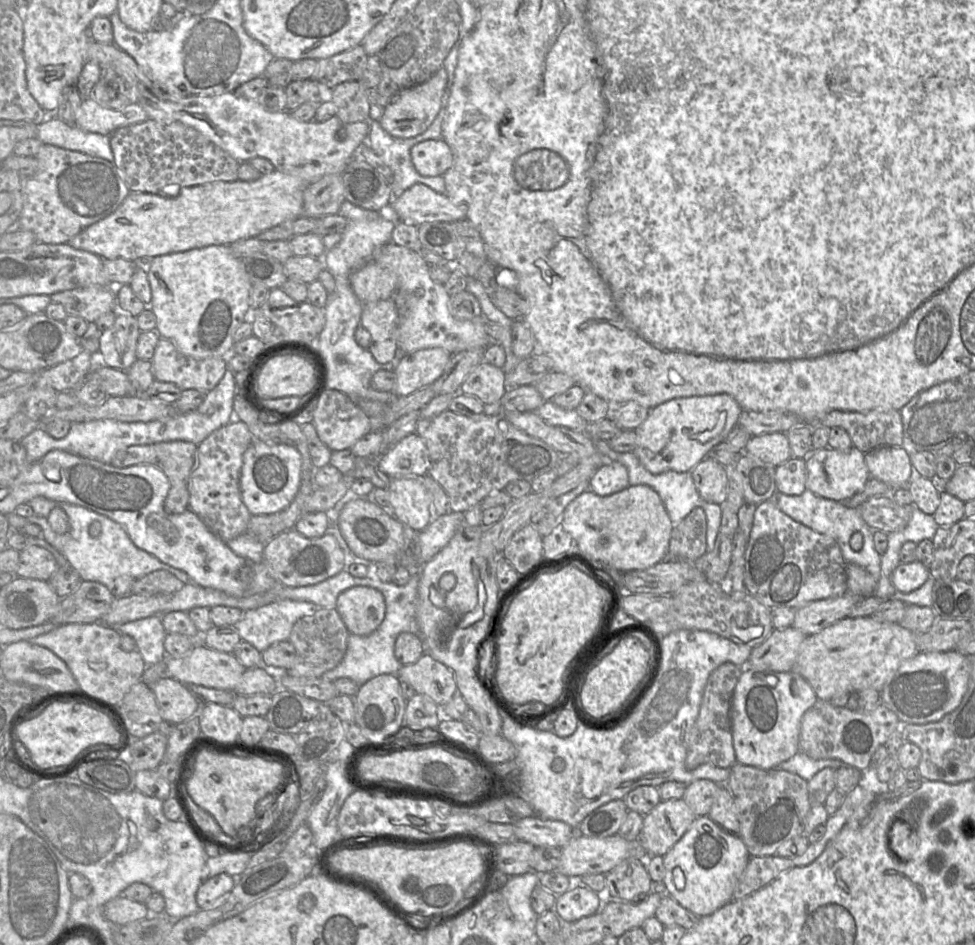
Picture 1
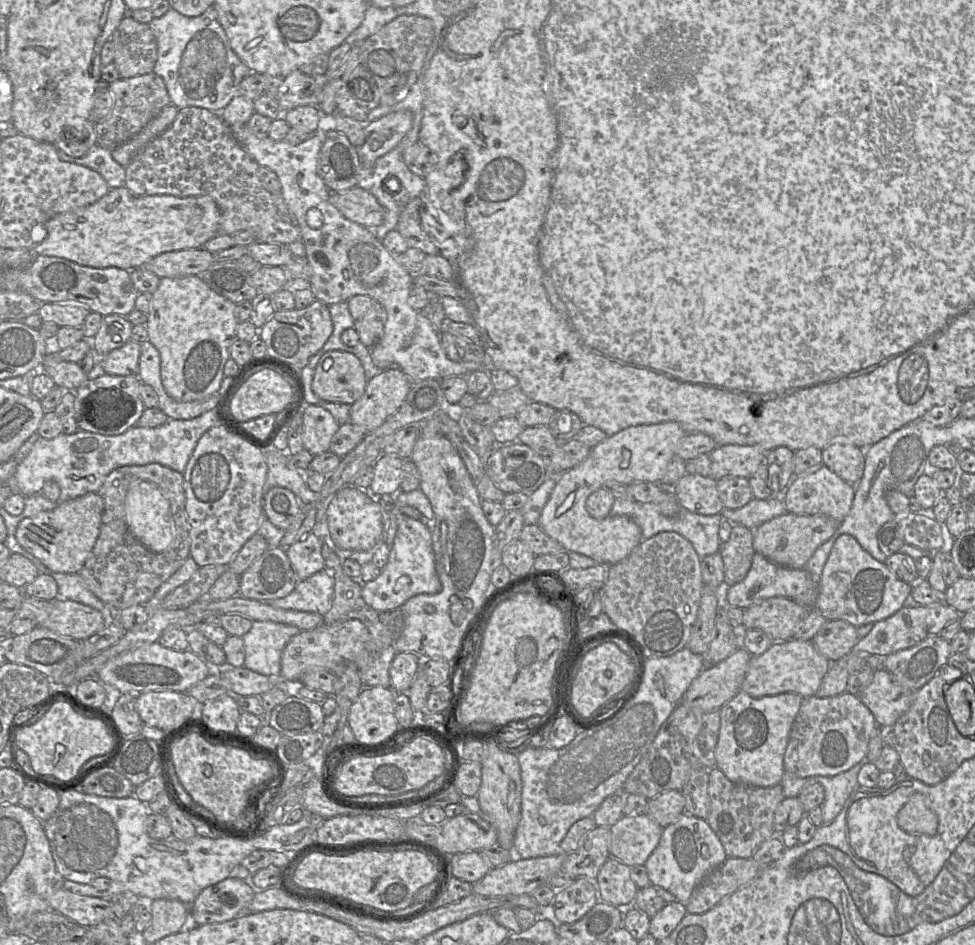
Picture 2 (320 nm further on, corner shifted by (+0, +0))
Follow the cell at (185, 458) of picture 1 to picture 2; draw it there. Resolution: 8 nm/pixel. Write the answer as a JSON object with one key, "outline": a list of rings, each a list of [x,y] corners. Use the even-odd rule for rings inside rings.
{"outline":[[[158,463],[143,466],[122,466],[114,469],[97,491],[104,502],[99,536],[78,575],[86,588],[105,605],[125,609],[152,604],[158,588],[190,557],[190,524],[185,509],[184,477],[182,473]],[[142,481],[156,485],[169,501],[174,521],[172,544],[161,553],[154,553],[138,541],[125,522],[124,503],[131,486]]]}

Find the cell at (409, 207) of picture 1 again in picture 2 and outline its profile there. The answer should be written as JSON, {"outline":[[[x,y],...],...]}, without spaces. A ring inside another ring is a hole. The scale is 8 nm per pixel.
{"outline":[[[366,186],[331,191],[329,200],[344,217],[364,227],[379,226],[384,221],[383,206]]]}

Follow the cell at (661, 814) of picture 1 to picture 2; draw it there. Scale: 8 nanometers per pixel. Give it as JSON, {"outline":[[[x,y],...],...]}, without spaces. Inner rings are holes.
{"outline":[[[646,813],[623,815],[610,827],[610,857],[630,867],[644,865],[658,846],[663,829]]]}

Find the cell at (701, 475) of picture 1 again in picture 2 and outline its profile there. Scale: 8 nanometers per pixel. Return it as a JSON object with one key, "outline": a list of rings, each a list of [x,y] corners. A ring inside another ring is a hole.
{"outline":[[[686,473],[671,489],[681,509],[706,516],[722,514],[724,510],[717,481],[710,476]]]}

